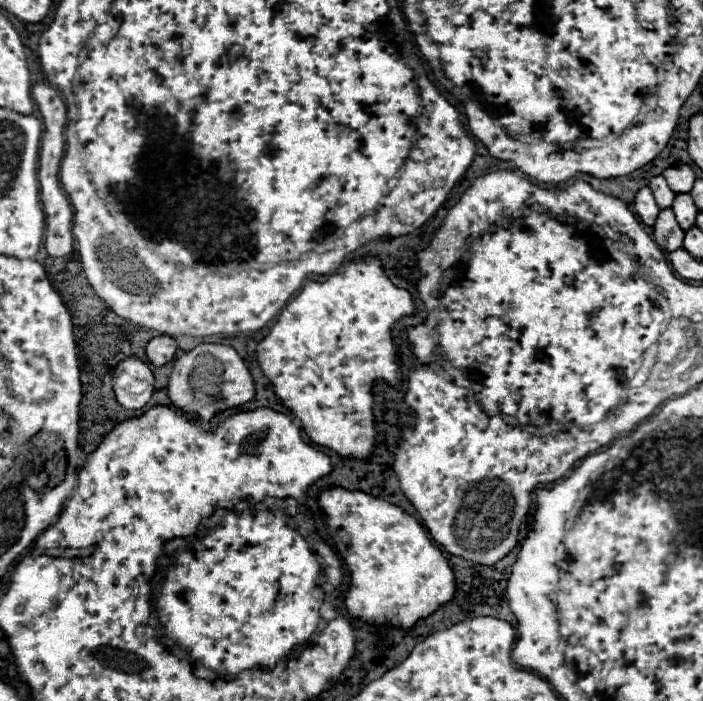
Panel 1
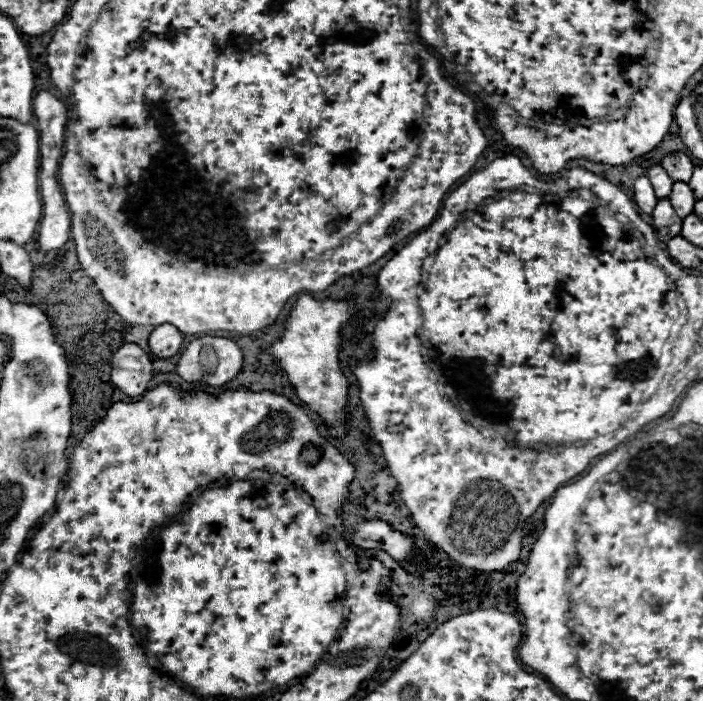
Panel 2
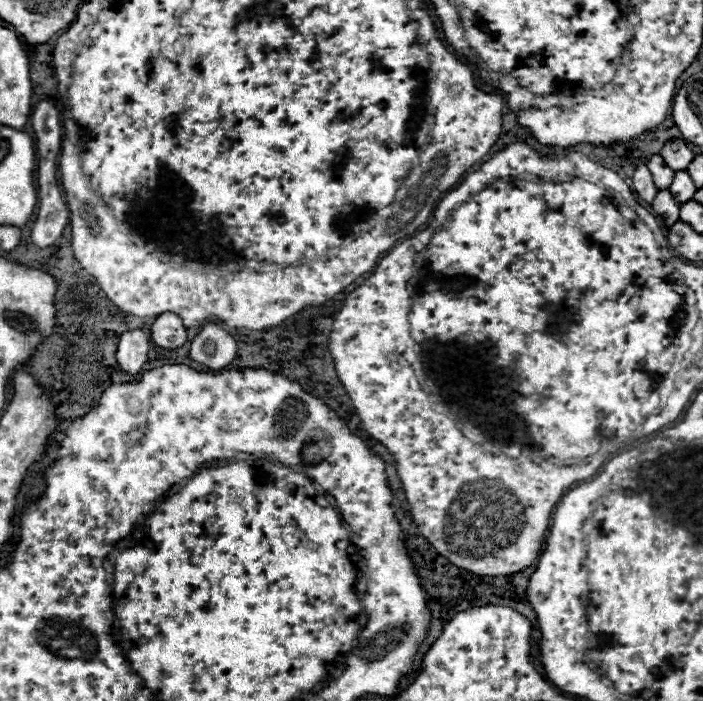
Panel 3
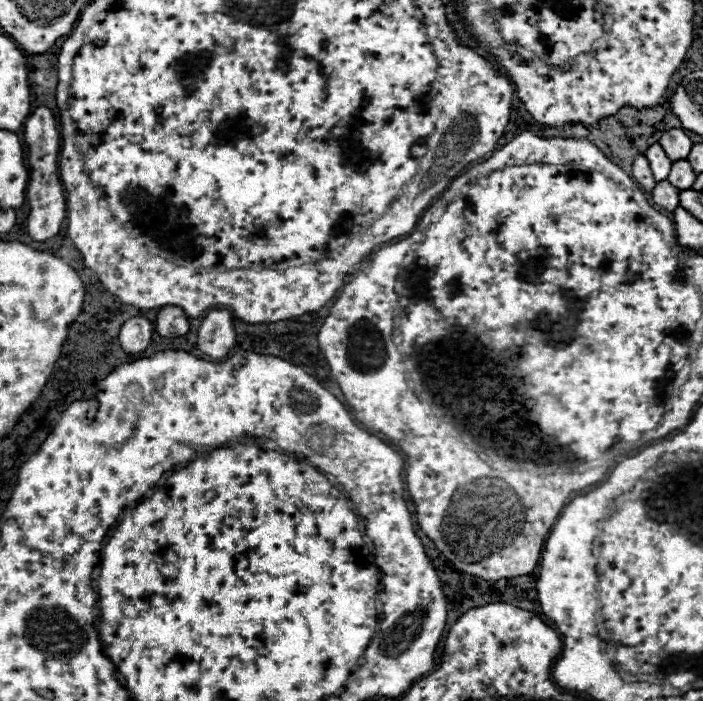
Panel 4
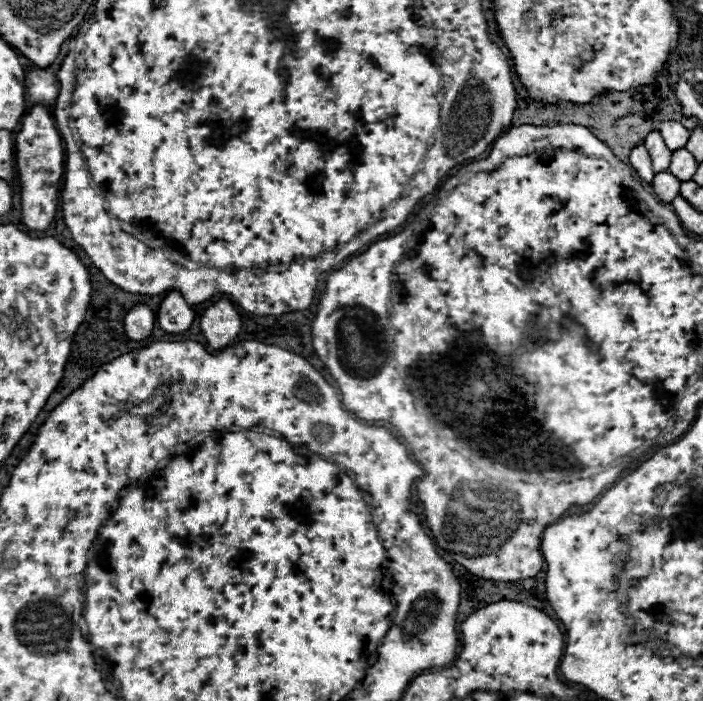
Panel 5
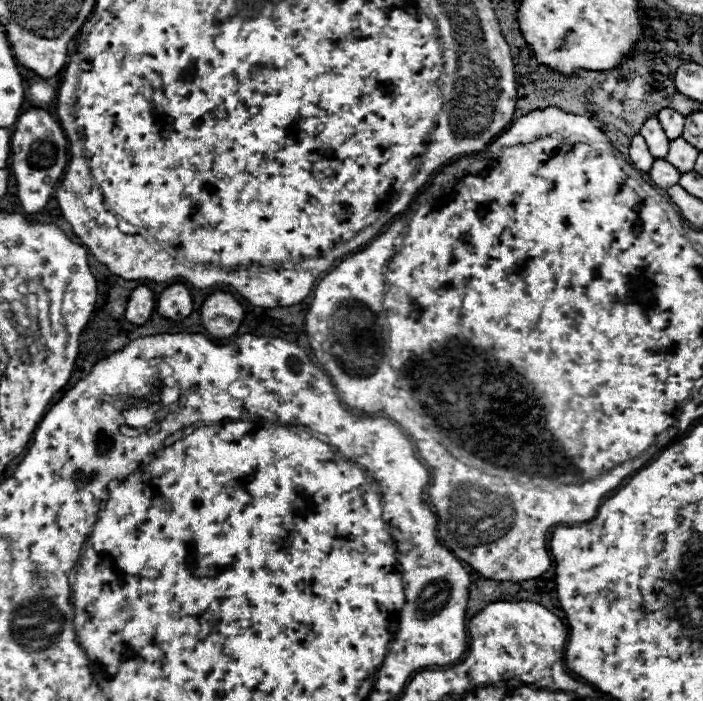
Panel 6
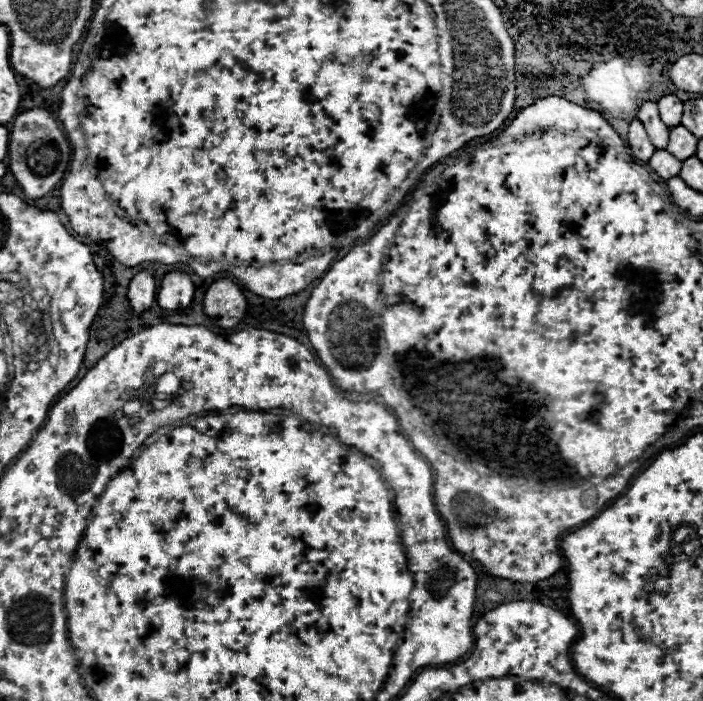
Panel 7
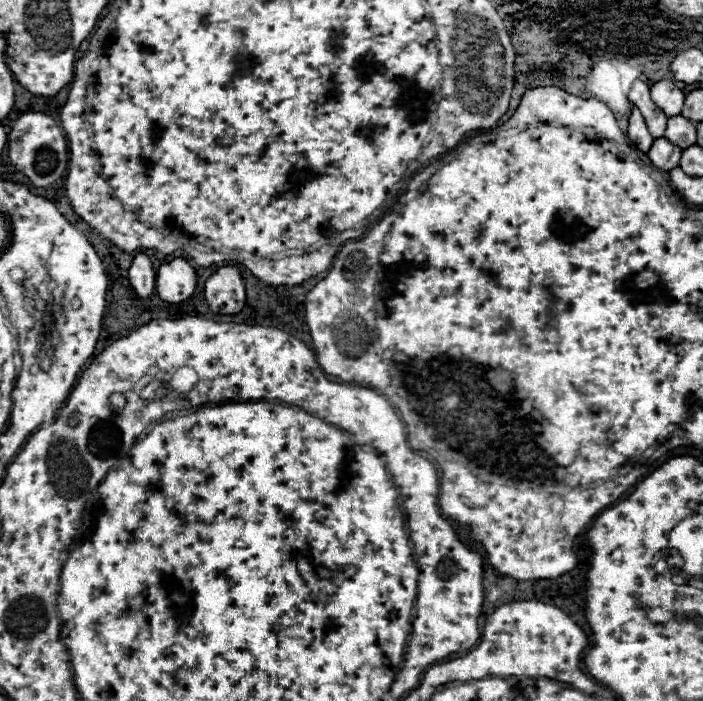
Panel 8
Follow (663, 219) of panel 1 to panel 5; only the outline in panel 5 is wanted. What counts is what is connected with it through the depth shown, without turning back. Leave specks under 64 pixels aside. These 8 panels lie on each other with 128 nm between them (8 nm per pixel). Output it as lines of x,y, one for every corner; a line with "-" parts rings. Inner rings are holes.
664,170
664,172
654,174
652,188
654,188
656,196
660,196
664,202
670,204
676,198
676,194
678,194
680,182
678,182
678,178
674,178
674,174
670,174
668,170

